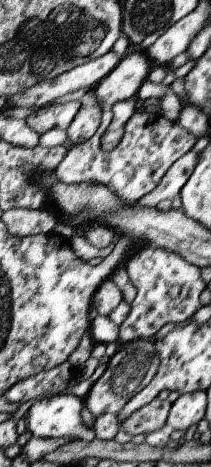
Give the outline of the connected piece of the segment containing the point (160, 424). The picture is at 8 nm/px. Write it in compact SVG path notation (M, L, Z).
M157 396L146 406L127 417L119 430L133 437L138 434L147 435L158 429L167 429L166 419L170 409L171 402L169 400L160 400Z

